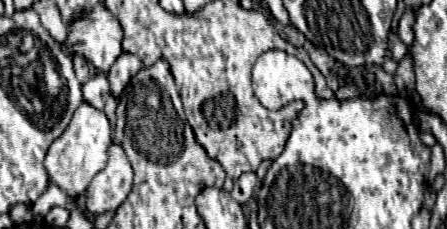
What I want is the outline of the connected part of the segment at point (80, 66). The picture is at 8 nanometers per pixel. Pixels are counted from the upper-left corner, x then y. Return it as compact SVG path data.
M75 55L75 57L73 57L73 65L75 65L75 75L77 75L77 79L79 79L79 83L87 83L87 81L89 81L89 77L91 77L91 73L89 73L89 65L87 65L87 61L85 61L83 57L79 57L79 55Z

